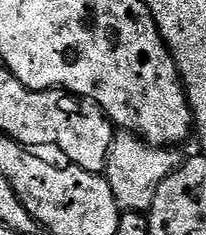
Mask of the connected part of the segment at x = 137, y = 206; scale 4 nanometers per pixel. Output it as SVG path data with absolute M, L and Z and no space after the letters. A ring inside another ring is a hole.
M118 131L113 137L109 161L103 173L111 186L111 194L115 194L118 208L126 212L148 213L149 207L155 202L155 190L163 186L163 178L180 166L183 159L181 151L177 146L148 144L136 132Z

